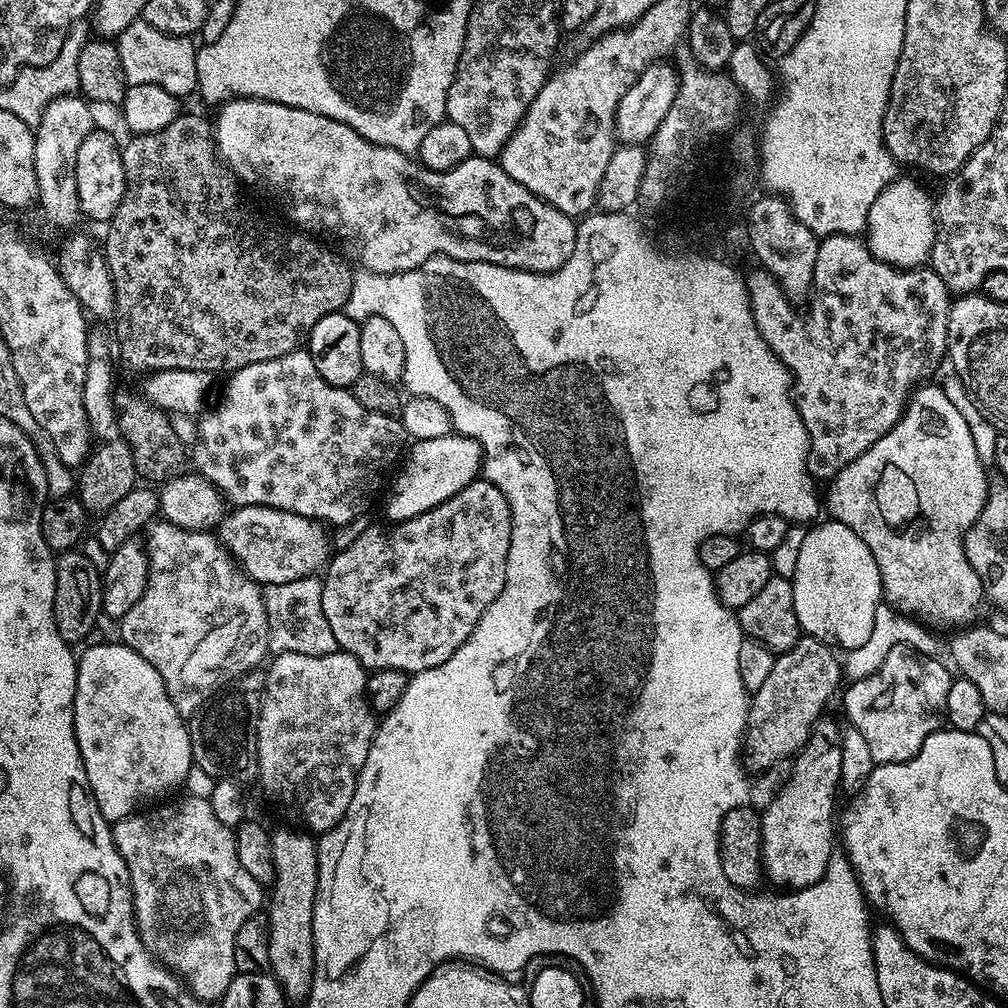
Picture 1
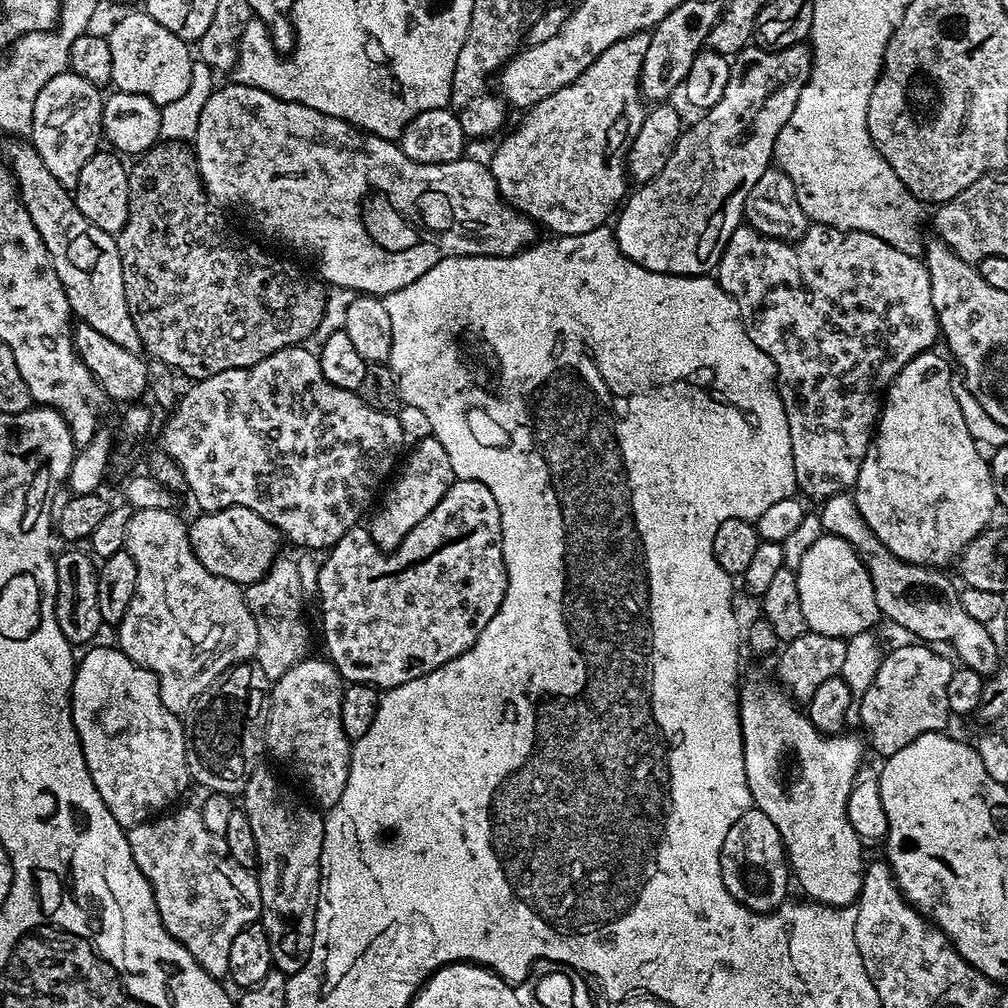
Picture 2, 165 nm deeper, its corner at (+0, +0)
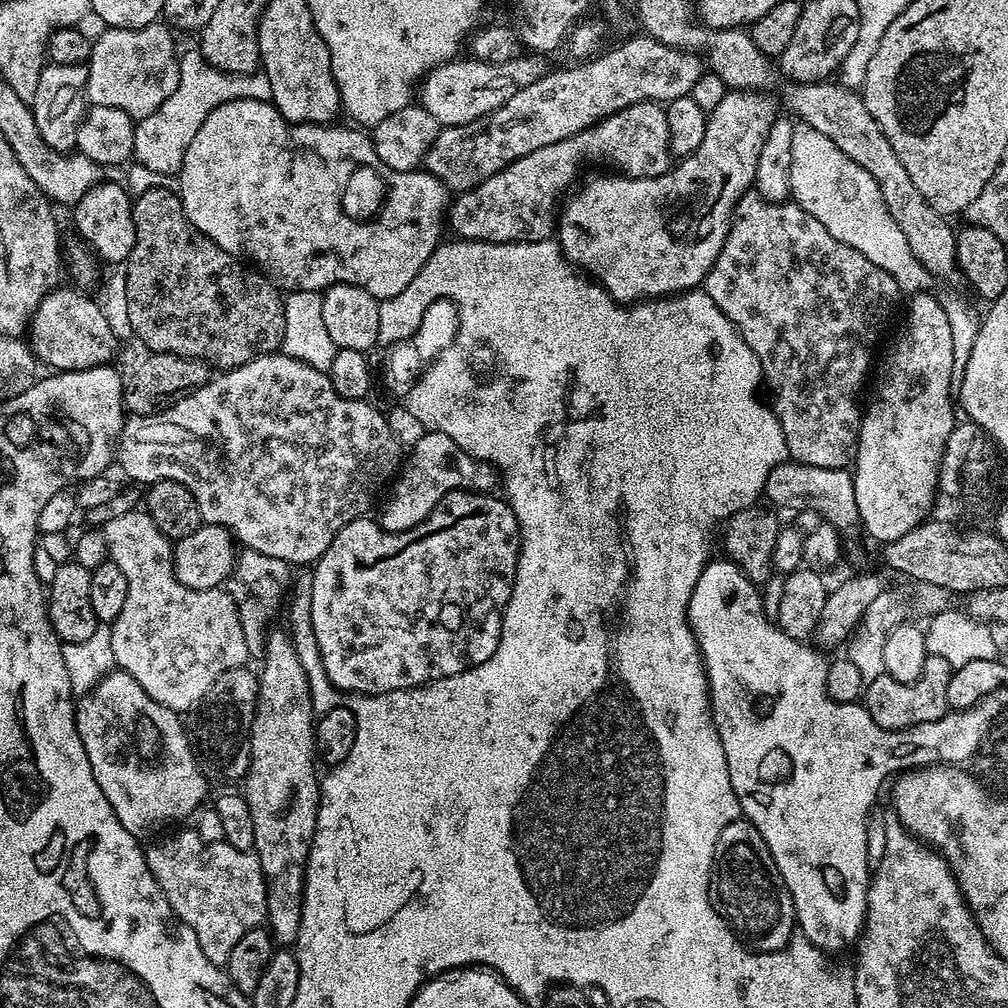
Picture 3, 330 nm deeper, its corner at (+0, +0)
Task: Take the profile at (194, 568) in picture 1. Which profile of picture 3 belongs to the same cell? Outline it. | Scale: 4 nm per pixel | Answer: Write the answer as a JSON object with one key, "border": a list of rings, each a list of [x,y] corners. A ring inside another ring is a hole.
{"border":[[[137,510],[114,518],[102,528],[108,554],[118,570],[126,574],[128,589],[122,614],[111,624],[113,634],[113,658],[119,671],[130,674],[154,702],[166,706],[177,714],[187,713],[199,704],[210,686],[226,671],[242,668],[249,663],[246,634],[242,630],[240,612],[232,601],[231,594],[223,587],[212,589],[188,589],[176,577],[173,564],[173,541],[170,541],[154,526],[147,511]]]}

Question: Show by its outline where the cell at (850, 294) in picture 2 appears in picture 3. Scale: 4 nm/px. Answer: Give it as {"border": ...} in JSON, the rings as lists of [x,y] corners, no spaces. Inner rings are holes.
{"border":[[[755,194],[741,196],[740,201],[736,203],[736,209],[732,212],[732,220],[728,224],[728,233],[724,239],[724,243],[728,246],[728,252],[732,252],[732,264],[740,264],[740,268],[720,268],[720,264],[714,262],[714,266],[708,271],[708,277],[704,280],[703,287],[710,294],[710,298],[714,298],[714,302],[720,307],[722,314],[726,314],[726,318],[730,318],[732,325],[740,331],[740,336],[746,342],[746,346],[750,350],[754,350],[756,363],[762,373],[763,383],[766,385],[766,392],[768,388],[769,394],[772,395],[770,407],[782,426],[782,434],[786,438],[789,457],[797,464],[809,464],[819,468],[847,469],[853,463],[860,442],[860,421],[862,419],[860,387],[863,386],[864,375],[867,374],[868,367],[872,364],[872,351],[876,348],[876,339],[879,338],[884,323],[891,318],[896,303],[902,299],[902,293],[898,282],[894,282],[894,278],[890,278],[890,274],[886,270],[874,266],[874,262],[870,262],[870,258],[866,258],[858,250],[846,246],[846,242],[838,242],[838,238],[834,238],[834,234],[830,234],[830,230],[826,230],[826,226],[822,226],[820,232],[816,232],[816,236],[808,236],[808,232],[804,232],[804,228],[808,228],[808,224],[804,224],[804,220],[808,220],[808,212],[802,210],[800,205],[795,202],[771,204],[769,200],[764,200]],[[760,228],[764,228],[764,236],[776,236],[776,240],[756,240],[756,236],[760,236]],[[736,232],[740,232],[740,244],[736,244],[736,248],[732,248],[732,240],[736,240]],[[796,232],[804,232],[804,236],[800,236],[800,268],[760,268],[760,260],[764,260],[764,256],[760,256],[760,252],[772,252],[772,248],[764,248],[764,244],[776,244],[776,256],[780,256],[780,244],[792,244],[792,236],[796,236]]]}

